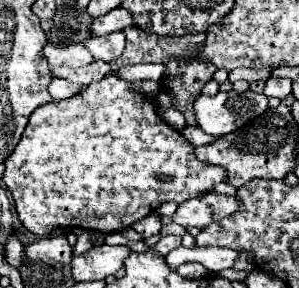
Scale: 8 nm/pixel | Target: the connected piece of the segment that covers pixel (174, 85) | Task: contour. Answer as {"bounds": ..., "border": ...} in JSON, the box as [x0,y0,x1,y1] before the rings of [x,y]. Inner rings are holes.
{"bounds":[111,26,215,126],"border":[[[135,26],[125,30],[127,44],[121,54],[121,58],[113,60],[111,66],[129,66],[129,64],[141,64],[141,62],[153,62],[153,64],[163,64],[165,74],[161,78],[161,89],[168,91],[173,96],[173,108],[177,108],[183,116],[187,125],[197,126],[195,112],[193,111],[193,101],[201,94],[201,88],[205,82],[209,82],[215,74],[215,66],[209,62],[199,60],[199,50],[205,42],[205,34],[187,34],[187,36],[157,36],[143,32]]]}

